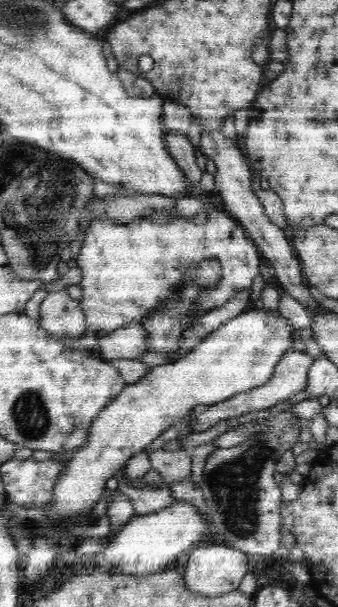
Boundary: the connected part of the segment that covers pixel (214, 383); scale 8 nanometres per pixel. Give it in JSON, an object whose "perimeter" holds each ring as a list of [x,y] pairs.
{"perimeter":[[[262,307],[248,308],[241,315],[225,321],[217,331],[213,331],[199,345],[186,353],[185,358],[177,361],[167,360],[165,364],[151,369],[137,383],[125,385],[121,393],[117,393],[117,397],[113,397],[113,401],[109,401],[105,409],[101,409],[97,419],[93,419],[89,440],[85,441],[85,445],[65,456],[67,458],[65,471],[55,481],[53,499],[45,505],[47,516],[53,518],[55,524],[60,524],[81,512],[90,510],[107,489],[106,481],[110,477],[119,476],[126,461],[133,454],[143,451],[197,405],[216,404],[237,393],[265,385],[271,379],[281,356],[294,349],[291,336],[295,334],[298,335],[298,330],[281,317],[278,311],[271,313],[264,312]]]}

